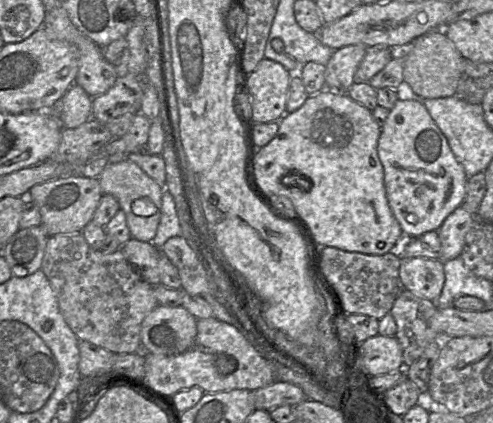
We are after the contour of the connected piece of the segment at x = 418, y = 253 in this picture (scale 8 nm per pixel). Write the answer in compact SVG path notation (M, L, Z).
M429 231L416 238L407 239L402 235L390 252L400 259L416 257L439 259L440 247L437 231Z

